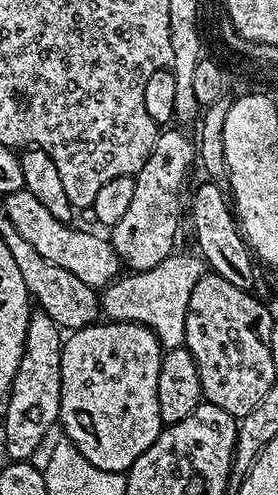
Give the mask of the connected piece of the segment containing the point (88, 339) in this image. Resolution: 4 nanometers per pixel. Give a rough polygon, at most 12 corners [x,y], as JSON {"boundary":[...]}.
{"boundary":[[143,324],[63,341],[58,423],[126,473],[164,427],[164,347]]}

